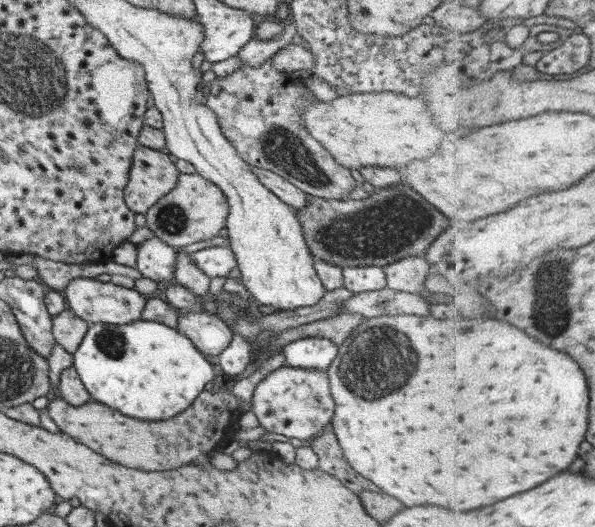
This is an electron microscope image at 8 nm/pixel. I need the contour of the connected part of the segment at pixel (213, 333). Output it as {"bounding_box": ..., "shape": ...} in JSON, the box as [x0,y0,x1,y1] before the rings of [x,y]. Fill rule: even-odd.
{"bounding_box":[177,312,231,357],"shape":[[[186,312],[177,318],[177,327],[203,355],[216,357],[231,342],[231,329],[209,312]]]}

